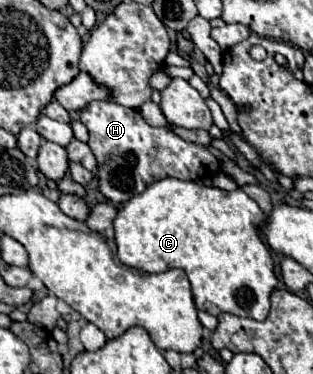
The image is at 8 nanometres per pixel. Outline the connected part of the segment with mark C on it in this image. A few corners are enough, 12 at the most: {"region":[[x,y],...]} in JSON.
{"region":[[164,178],[118,258],[186,272],[198,310],[264,320],[278,280],[240,188]]}

